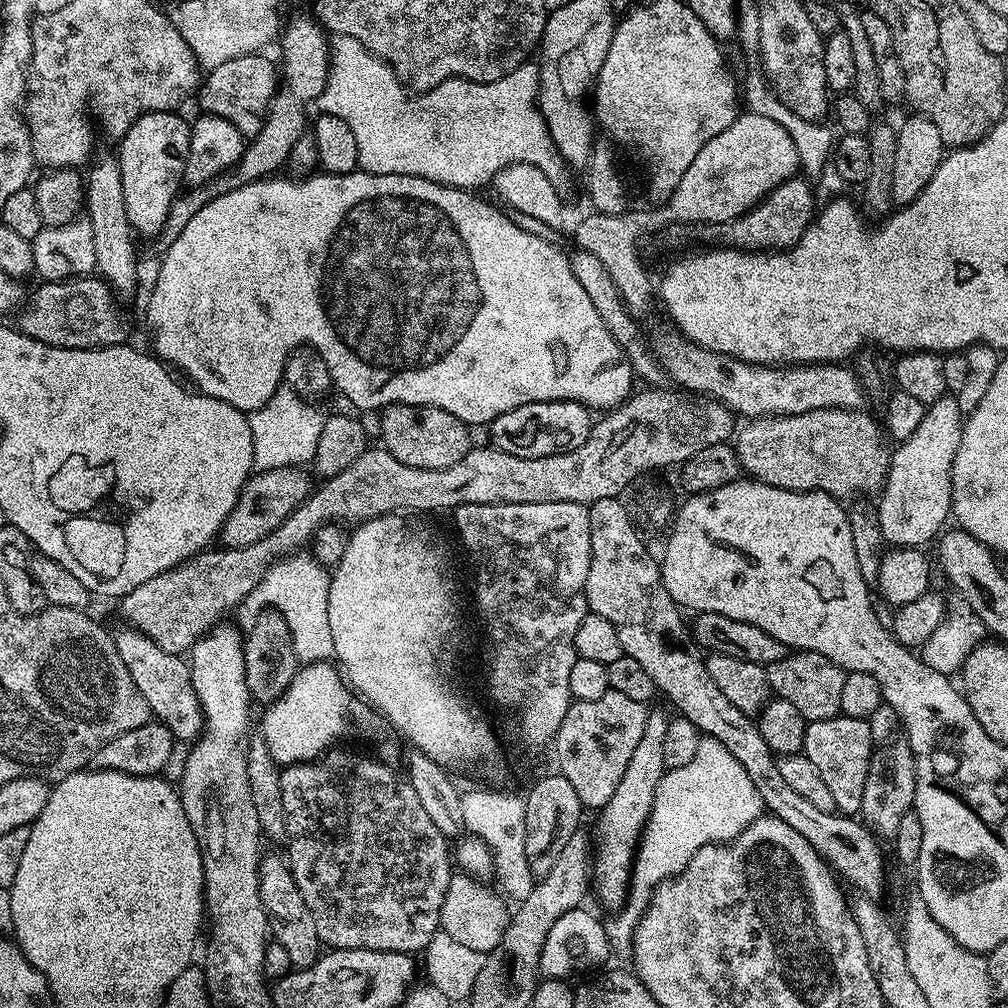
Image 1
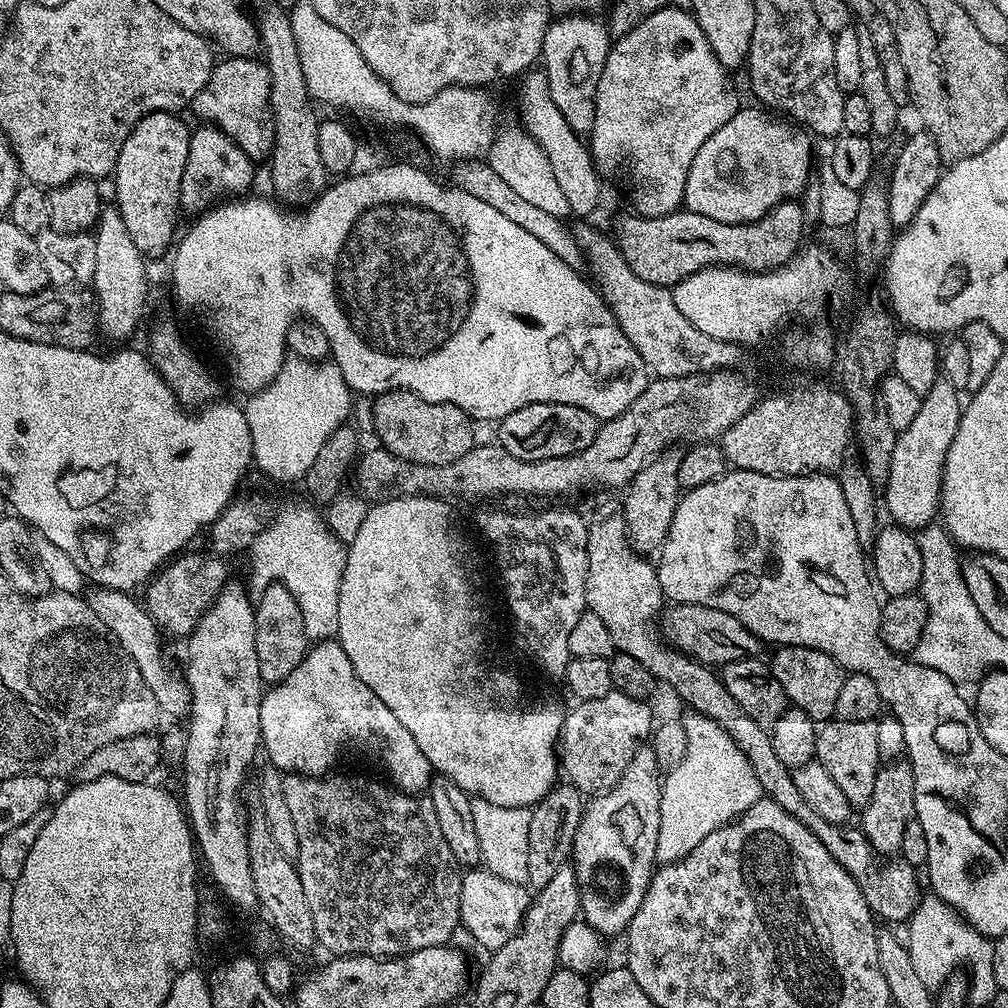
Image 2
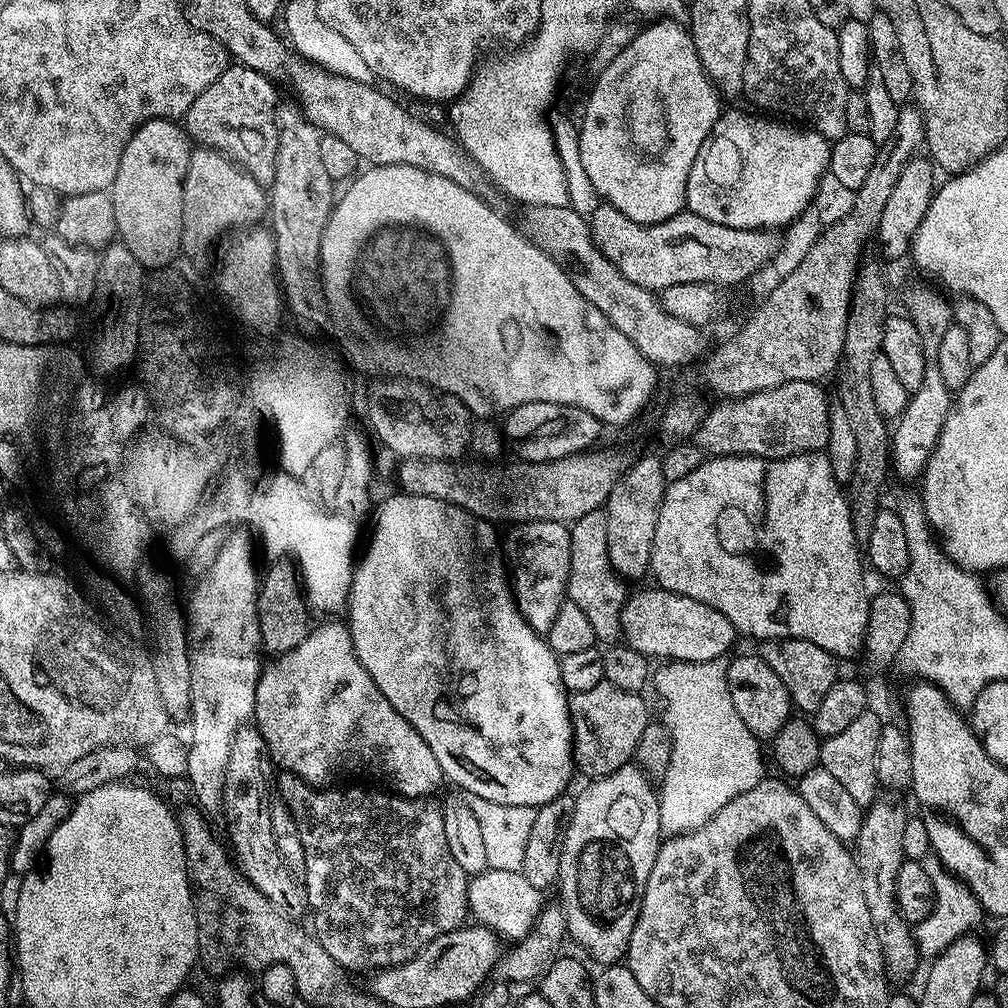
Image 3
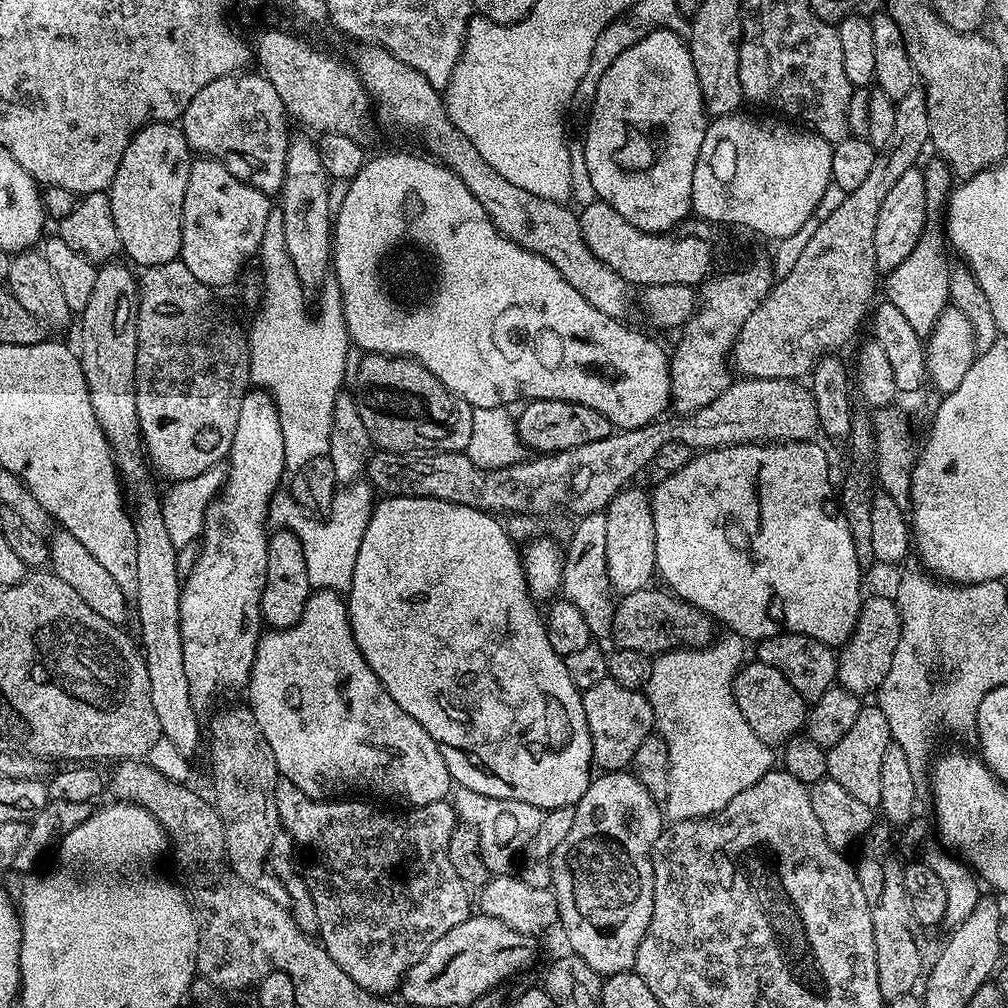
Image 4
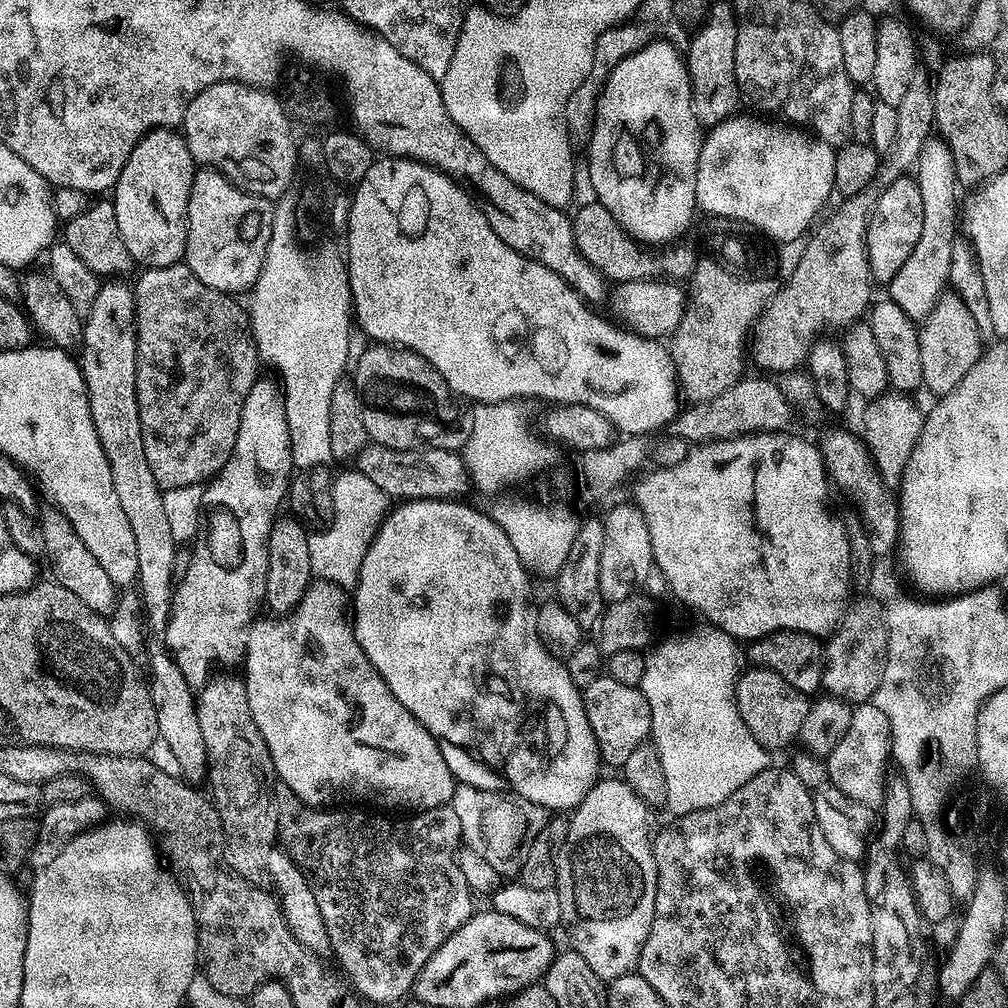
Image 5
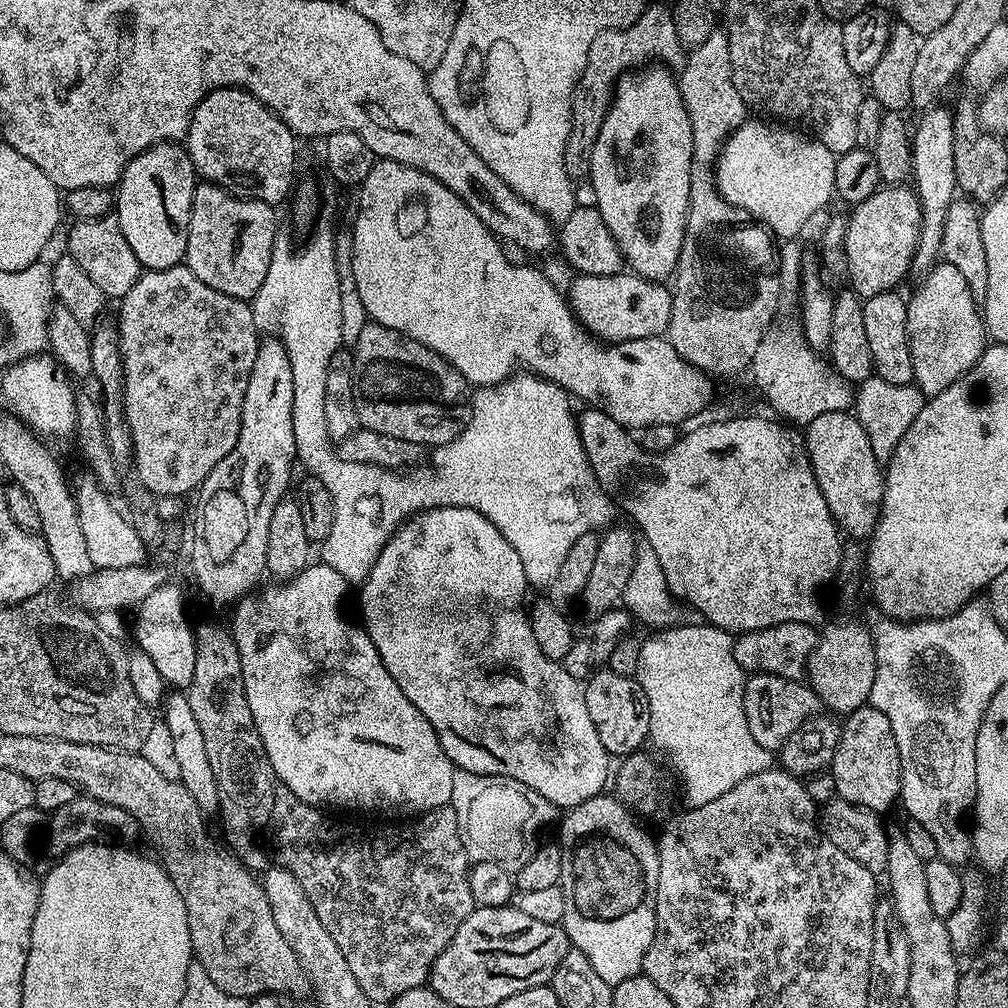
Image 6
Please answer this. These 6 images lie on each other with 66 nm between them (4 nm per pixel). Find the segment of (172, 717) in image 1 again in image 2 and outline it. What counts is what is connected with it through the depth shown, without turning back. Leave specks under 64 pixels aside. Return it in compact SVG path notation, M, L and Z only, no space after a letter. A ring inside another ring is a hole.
M99 586L91 589L86 599L90 610L98 614L102 626L112 632L112 636L120 643L120 649L138 666L138 674L142 674L142 680L146 686L150 686L150 694L154 694L154 700L158 702L161 713L168 716L187 717L192 711L192 695L188 689L188 682L183 671L168 665L164 657L164 648L160 645L161 629L156 627L156 621L149 615L145 605L139 599L127 596L127 591L118 588L102 588Z

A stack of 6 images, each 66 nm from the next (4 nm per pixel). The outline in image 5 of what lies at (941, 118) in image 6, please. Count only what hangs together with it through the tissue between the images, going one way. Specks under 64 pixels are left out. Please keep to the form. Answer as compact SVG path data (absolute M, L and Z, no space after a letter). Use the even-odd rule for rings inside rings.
M931 136L923 144L914 169L914 179L922 199L921 237L910 252L910 257L906 258L905 265L898 270L886 290L889 299L905 310L913 321L920 322L928 316L937 298L947 287L951 247L958 236L956 232L956 224L958 228L960 216L956 210L958 181L953 155L940 137Z

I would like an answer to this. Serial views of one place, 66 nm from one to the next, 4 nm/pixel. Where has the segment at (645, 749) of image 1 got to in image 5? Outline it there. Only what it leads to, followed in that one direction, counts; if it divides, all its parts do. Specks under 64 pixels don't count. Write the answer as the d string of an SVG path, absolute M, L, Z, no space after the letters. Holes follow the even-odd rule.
M601 778L597 780L594 787L588 791L586 798L571 813L572 821L568 824L568 833L562 836L560 851L556 853L556 893L562 901L562 928L568 931L568 940L571 951L582 954L582 958L586 958L586 962L590 966L590 970L594 970L594 974L598 974L598 978L605 982L611 982L629 975L639 965L640 955L642 954L642 946L646 942L646 938L650 934L650 926L654 922L654 898L656 897L656 859L652 853L652 836L648 832L648 815L650 809L648 805L642 802L642 798L638 798L638 794L634 794L634 790L630 790L630 786L624 783L623 779L607 780Z

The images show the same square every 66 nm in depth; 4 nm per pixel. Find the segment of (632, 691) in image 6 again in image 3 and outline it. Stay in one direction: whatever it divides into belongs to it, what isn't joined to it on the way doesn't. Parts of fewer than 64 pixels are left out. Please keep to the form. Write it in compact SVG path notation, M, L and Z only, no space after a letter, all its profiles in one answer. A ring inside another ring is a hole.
M607 682L571 697L574 764L579 771L581 768L588 778L609 776L635 757L638 742L650 722L644 698Z

